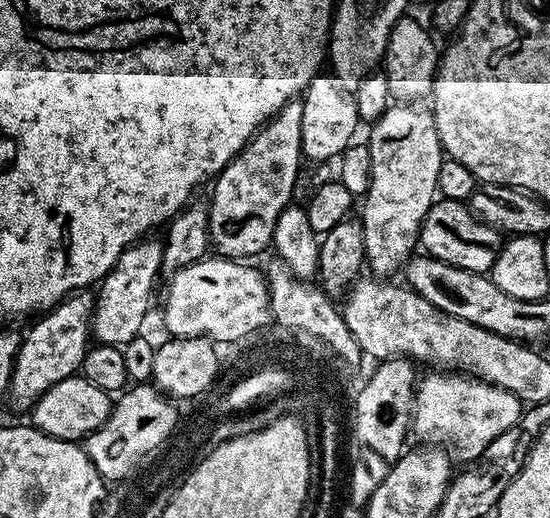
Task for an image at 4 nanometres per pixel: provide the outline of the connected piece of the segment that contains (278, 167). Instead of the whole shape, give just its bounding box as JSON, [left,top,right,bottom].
[207,98,303,262]

